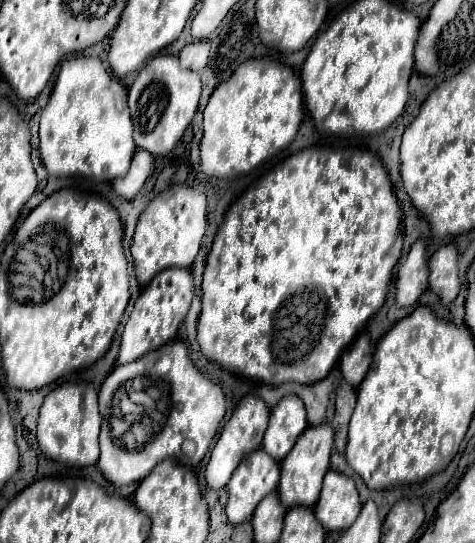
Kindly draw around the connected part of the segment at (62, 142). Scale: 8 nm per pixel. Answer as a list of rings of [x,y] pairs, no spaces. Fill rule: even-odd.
[[[72,57],[62,61],[56,85],[40,119],[40,157],[48,175],[64,177],[82,173],[96,181],[114,181],[116,177],[124,177],[136,153],[126,99],[126,87],[120,85],[120,81],[112,73],[106,71],[98,57]]]

